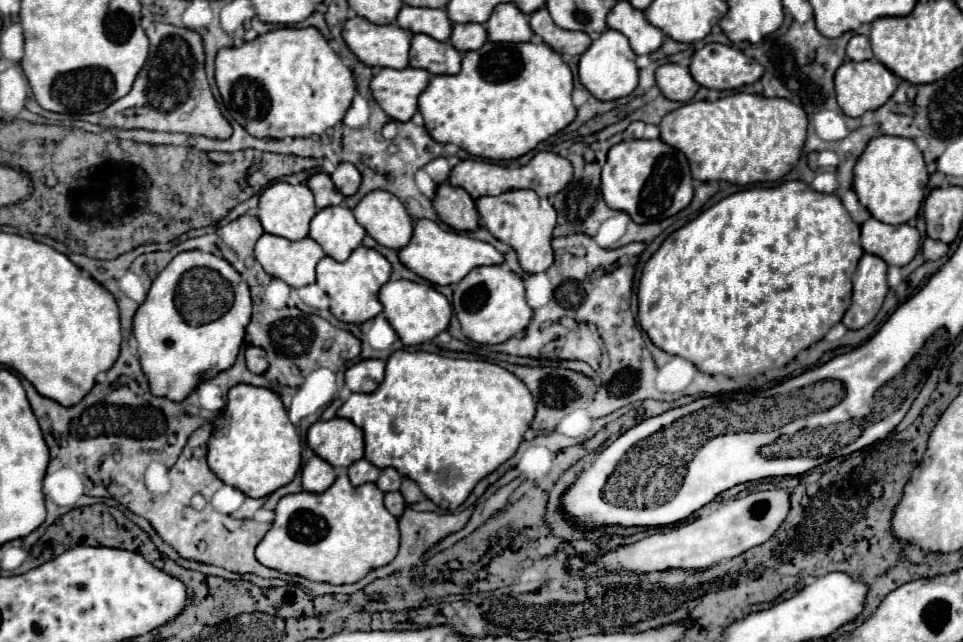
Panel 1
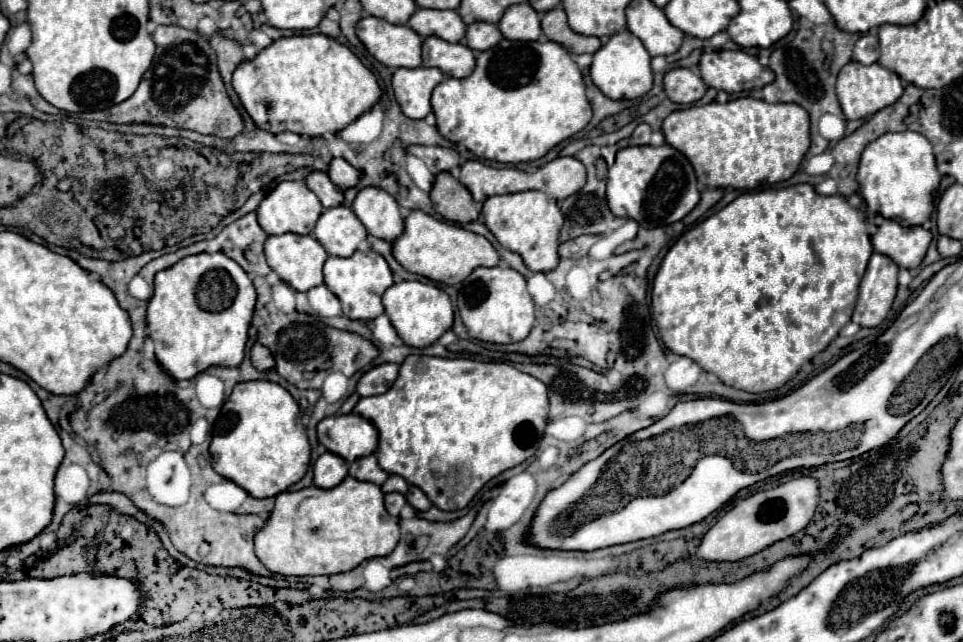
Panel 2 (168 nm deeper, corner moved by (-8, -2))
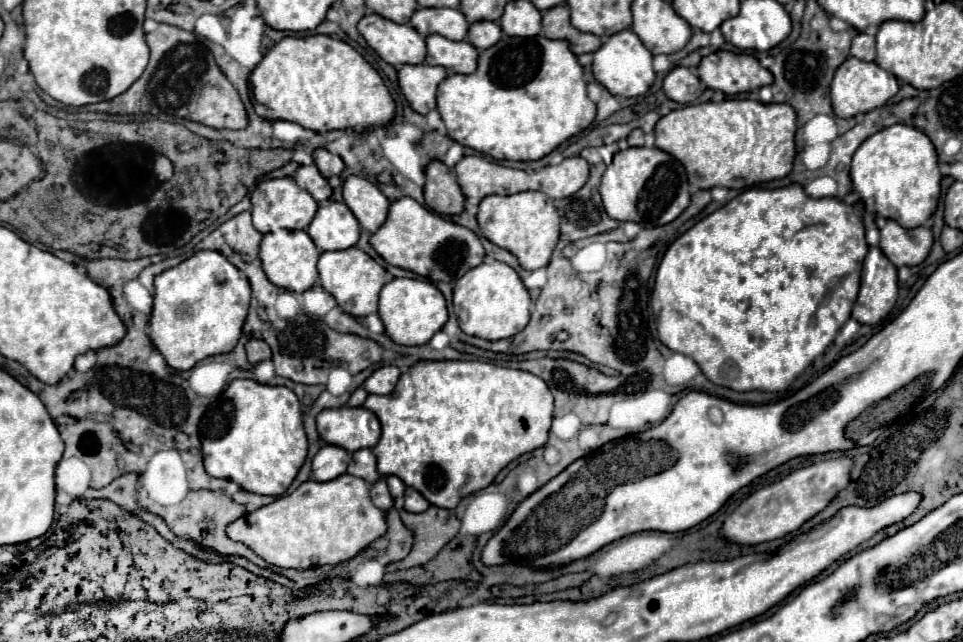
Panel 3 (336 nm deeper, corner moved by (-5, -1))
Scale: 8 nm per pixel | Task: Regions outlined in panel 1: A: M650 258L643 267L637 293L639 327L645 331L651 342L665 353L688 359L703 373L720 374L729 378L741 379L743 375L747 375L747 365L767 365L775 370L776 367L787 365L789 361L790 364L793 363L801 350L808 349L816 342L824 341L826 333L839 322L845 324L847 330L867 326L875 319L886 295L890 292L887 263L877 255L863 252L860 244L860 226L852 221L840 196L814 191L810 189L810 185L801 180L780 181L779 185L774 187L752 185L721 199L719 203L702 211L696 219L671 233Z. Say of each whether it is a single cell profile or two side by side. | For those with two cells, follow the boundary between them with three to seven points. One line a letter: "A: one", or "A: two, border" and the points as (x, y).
A: two, border (864, 253), (858, 260), (852, 274), (851, 302), (840, 321)

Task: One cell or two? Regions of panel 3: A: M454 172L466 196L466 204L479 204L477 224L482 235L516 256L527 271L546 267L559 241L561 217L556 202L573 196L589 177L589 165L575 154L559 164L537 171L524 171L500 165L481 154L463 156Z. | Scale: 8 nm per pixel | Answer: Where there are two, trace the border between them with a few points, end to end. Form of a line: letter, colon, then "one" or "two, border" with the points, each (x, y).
A: two, border (555, 202), (542, 191), (524, 190), (516, 193), (487, 195), (479, 204)

